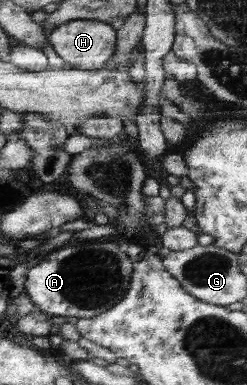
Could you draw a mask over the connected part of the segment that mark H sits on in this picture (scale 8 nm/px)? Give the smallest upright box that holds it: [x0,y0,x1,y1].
[49,19,118,70]

